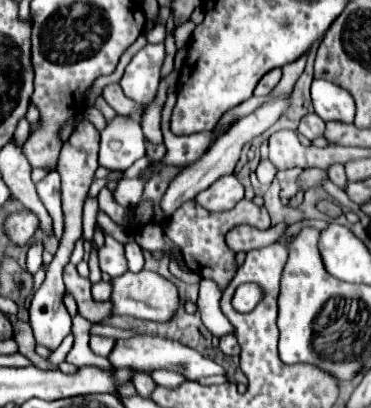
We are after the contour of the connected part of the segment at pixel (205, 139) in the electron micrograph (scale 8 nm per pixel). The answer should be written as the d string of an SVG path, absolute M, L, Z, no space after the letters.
M171 87L167 93L167 100L162 110L161 130L163 133L163 142L168 149L166 157L162 159L162 163L170 163L170 165L186 165L196 161L198 157L202 157L210 145L210 141L214 139L212 133L196 133L190 137L178 137L170 131L170 117L172 110L176 104L177 91L176 87Z

